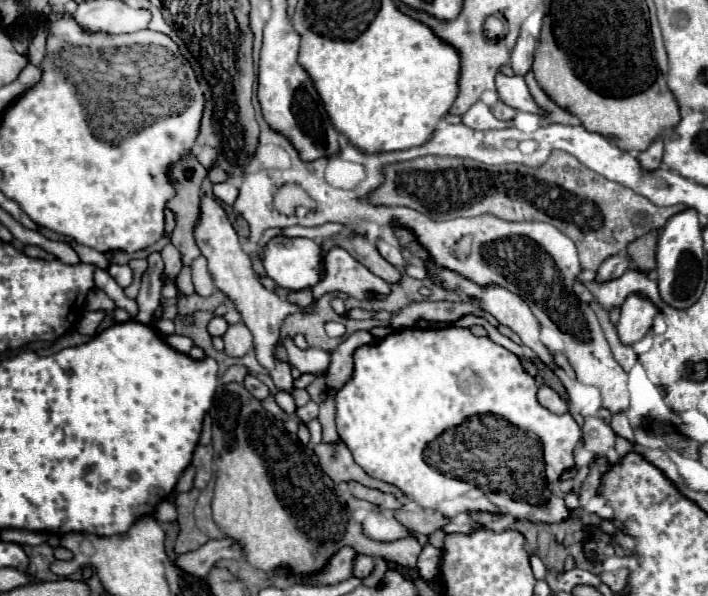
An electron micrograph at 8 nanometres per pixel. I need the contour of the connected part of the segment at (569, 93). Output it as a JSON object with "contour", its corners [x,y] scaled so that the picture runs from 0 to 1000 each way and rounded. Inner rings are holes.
{"contour":[[[767,30],[767,54],[764,54],[764,67],[756,87],[756,101],[753,101],[753,121],[756,131],[761,138],[761,144],[798,185],[804,185],[806,191],[818,195],[823,211],[835,221],[846,221],[857,232],[866,232],[869,238],[874,238],[877,252],[886,255],[908,255],[919,245],[919,238],[925,238],[936,218],[942,215],[953,215],[962,205],[962,191],[959,191],[959,174],[951,161],[951,154],[945,151],[942,138],[936,138],[934,124],[925,134],[928,138],[928,151],[917,144],[914,151],[886,161],[886,164],[857,164],[840,151],[835,151],[823,134],[818,134],[812,128],[812,121],[804,111],[801,94],[795,91],[795,84],[787,77],[781,57],[778,57],[778,30]]]}

